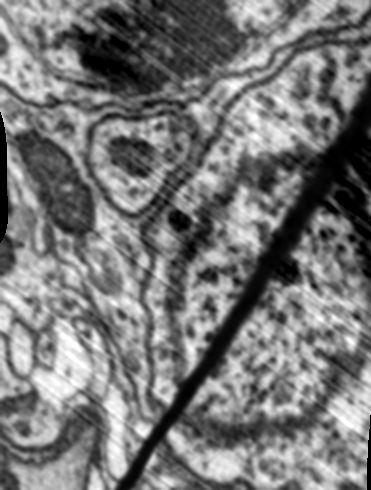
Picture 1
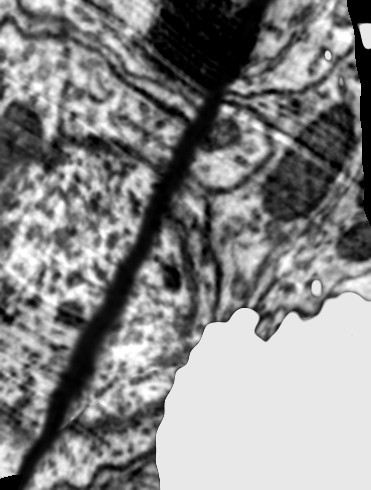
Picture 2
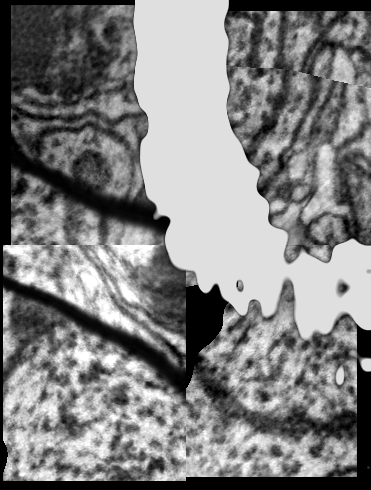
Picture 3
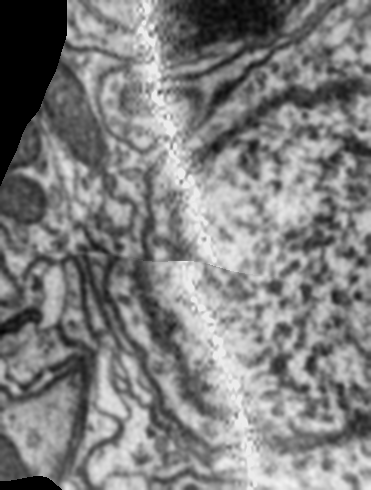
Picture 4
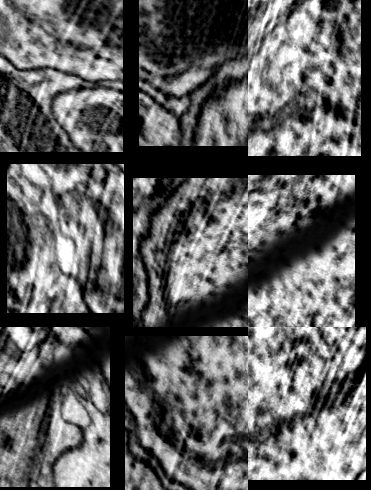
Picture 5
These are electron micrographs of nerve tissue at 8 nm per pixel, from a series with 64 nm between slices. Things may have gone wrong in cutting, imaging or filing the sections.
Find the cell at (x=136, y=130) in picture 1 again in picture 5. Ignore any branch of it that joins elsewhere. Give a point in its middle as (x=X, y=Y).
(x=107, y=124)

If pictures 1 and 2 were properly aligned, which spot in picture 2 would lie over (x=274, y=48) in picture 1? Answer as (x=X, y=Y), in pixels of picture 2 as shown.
(x=117, y=57)

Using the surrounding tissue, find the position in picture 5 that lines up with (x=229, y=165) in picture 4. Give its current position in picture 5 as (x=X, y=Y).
(x=222, y=239)

